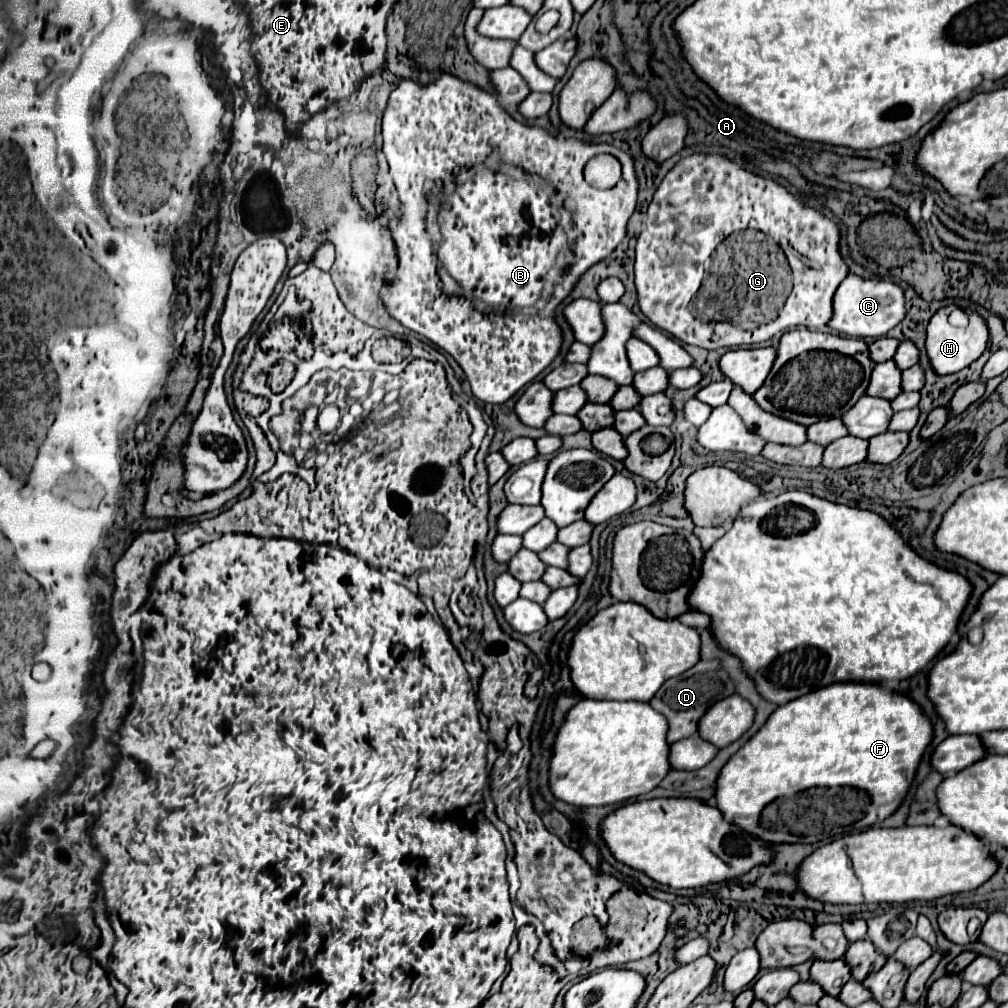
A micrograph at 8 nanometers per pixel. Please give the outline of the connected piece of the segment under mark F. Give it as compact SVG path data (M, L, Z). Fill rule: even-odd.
M861 681L833 683L799 699L793 699L783 707L777 707L765 727L751 741L747 741L747 745L737 751L723 767L717 779L717 807L737 827L773 843L771 829L761 825L761 811L765 809L765 805L769 805L777 797L795 795L798 791L811 787L857 787L867 791L873 801L871 807L865 809L865 819L853 823L853 829L865 829L873 823L881 823L899 809L931 741L933 725L929 717L923 713L923 707L905 693L889 689L887 707L887 687Z

